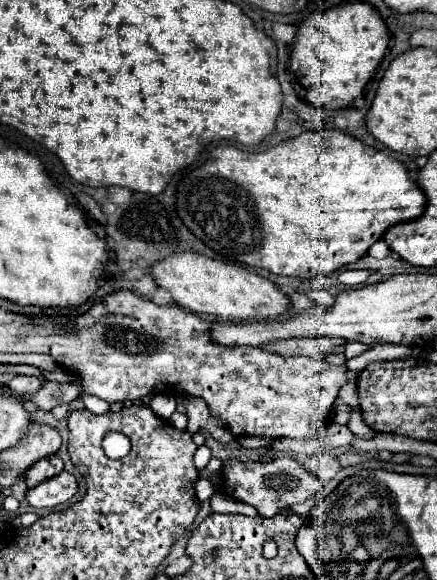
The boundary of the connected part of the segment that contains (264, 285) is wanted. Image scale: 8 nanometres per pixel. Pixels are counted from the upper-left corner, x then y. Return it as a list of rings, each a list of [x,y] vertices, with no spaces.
[[[195,252],[173,254],[171,258],[159,260],[151,266],[155,284],[171,294],[171,298],[185,310],[197,314],[211,314],[225,322],[241,320],[273,320],[285,314],[289,300],[287,296],[267,278],[253,274],[237,264],[207,258]]]

